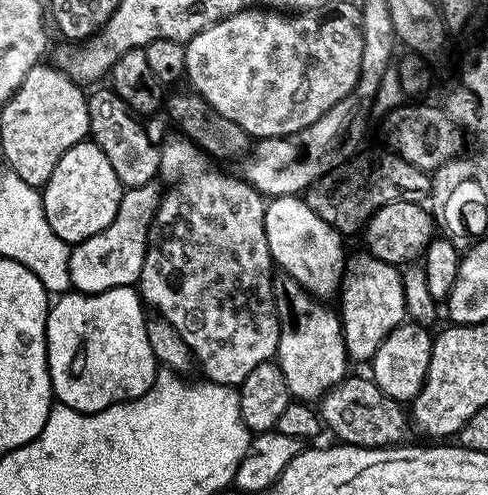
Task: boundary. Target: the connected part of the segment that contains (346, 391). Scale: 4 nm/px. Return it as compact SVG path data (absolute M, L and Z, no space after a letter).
M367 375L344 377L341 384L333 386L318 402L317 412L323 418L324 426L328 430L332 429L339 436L336 438L340 442L348 445L360 445L366 449L382 449L394 447L408 440L408 410L400 402L385 395L381 387L377 387Z

